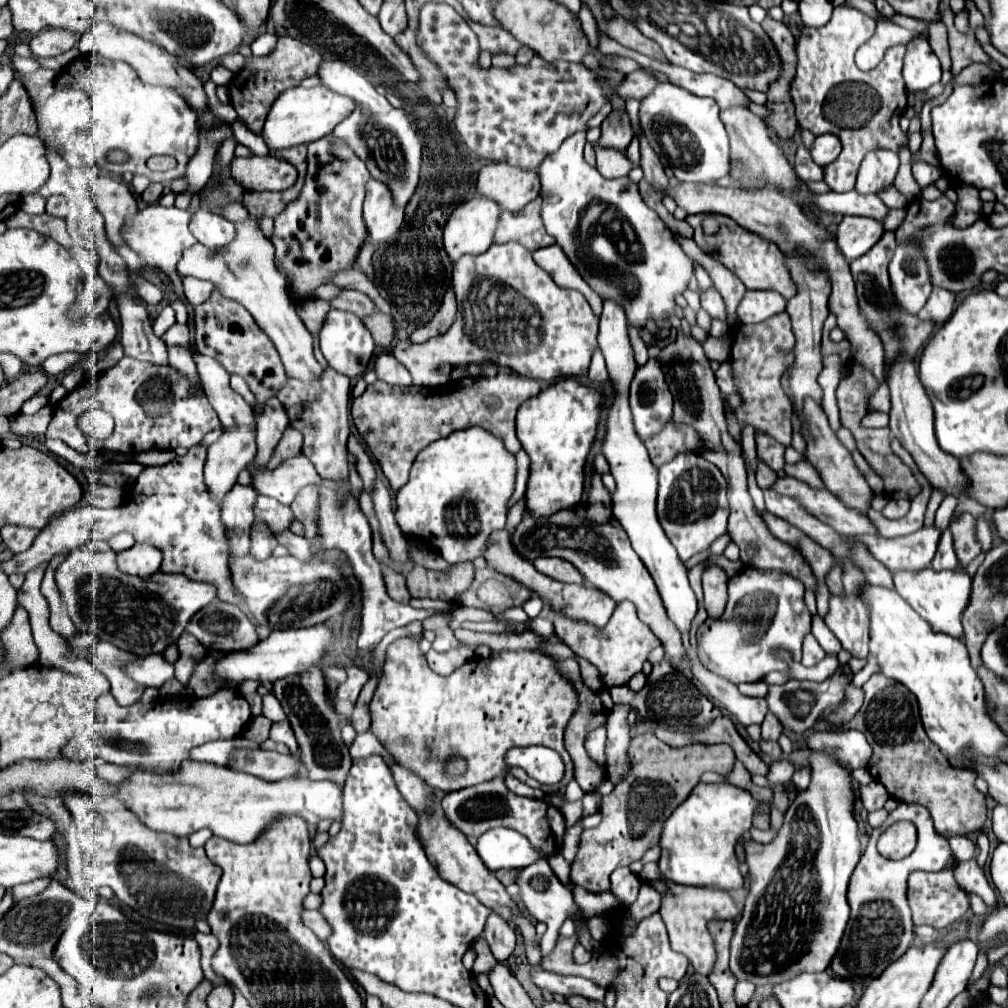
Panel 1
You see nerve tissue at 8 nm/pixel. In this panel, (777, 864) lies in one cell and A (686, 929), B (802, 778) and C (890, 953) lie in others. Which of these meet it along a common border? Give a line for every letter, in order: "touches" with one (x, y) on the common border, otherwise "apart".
A: touches (740, 914)
B: touches (808, 785)
C: touches (849, 912)

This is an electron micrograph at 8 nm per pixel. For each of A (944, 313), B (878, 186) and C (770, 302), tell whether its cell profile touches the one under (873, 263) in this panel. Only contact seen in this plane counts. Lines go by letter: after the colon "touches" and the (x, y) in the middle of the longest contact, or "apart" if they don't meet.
A: touches (926, 321)
B: apart
C: apart

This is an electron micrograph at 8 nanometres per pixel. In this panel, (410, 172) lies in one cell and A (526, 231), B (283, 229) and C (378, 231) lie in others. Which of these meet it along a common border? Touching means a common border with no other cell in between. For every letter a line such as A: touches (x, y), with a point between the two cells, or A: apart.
A: apart
B: touches (354, 151)
C: touches (389, 191)

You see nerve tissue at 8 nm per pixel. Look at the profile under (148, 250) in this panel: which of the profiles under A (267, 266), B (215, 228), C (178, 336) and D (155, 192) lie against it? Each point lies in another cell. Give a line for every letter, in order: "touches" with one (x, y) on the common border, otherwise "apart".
A: touches (184, 250)
B: touches (191, 230)
C: apart
D: touches (150, 203)

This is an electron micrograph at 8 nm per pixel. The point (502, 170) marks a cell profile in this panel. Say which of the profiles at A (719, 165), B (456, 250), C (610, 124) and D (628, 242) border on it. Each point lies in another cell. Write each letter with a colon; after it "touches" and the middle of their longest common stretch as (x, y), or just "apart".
A: apart
B: touches (491, 199)
C: apart
D: touches (539, 181)

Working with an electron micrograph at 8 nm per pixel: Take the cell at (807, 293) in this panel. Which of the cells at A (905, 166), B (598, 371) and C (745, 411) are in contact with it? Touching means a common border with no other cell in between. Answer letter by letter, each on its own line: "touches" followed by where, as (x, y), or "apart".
A: apart
B: apart
C: touches (794, 339)

